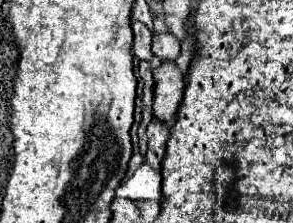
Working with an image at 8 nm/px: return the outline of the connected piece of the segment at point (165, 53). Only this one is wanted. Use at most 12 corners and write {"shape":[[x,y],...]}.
{"shape":[[153,34],[153,54],[177,60],[181,42],[171,34]]}

